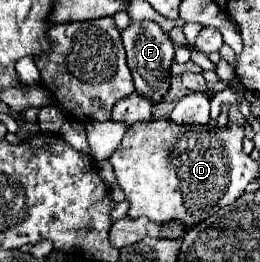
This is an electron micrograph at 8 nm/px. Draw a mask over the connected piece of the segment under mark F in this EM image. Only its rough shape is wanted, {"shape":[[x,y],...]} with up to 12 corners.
{"shape":[[154,21],[122,31],[136,93],[170,89],[174,43]]}

